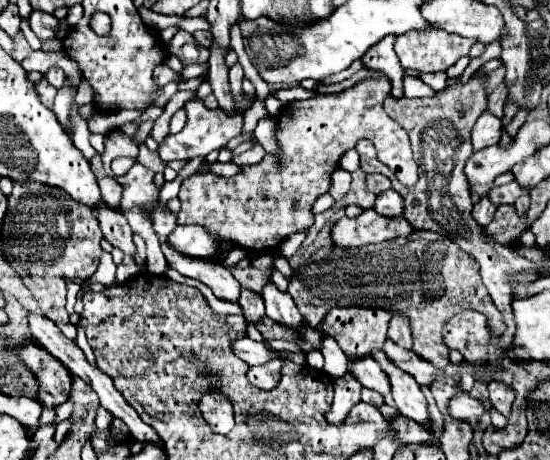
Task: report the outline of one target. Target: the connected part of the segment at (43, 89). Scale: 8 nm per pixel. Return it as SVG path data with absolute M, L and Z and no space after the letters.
M43 78L37 86L37 94L39 94L39 98L41 98L41 102L47 106L47 108L51 108L53 106L53 98L55 98L55 94L57 94L57 90Z

